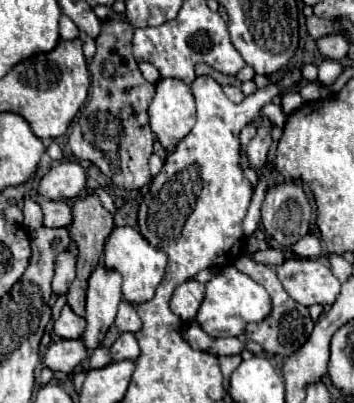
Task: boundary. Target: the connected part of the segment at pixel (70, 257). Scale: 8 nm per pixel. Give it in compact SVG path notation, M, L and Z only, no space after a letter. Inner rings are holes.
M69 246L67 250L55 256L55 276L53 276L55 294L67 292L69 284L75 280L75 270L77 270L77 250L75 246Z

